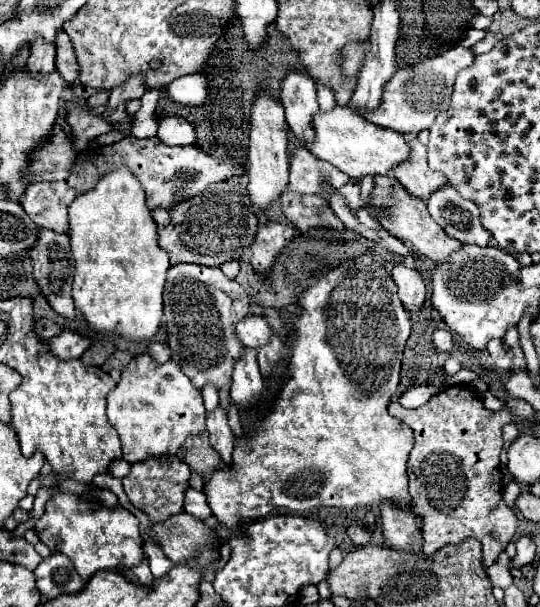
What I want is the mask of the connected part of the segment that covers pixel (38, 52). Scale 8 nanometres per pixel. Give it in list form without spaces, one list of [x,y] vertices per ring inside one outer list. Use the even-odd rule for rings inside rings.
[[[37,36],[31,44],[31,56],[27,60],[27,70],[31,74],[49,74],[55,70],[55,44],[45,42]]]

